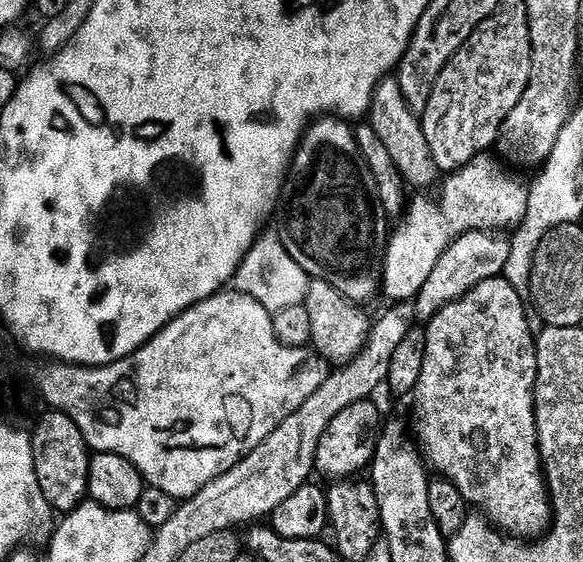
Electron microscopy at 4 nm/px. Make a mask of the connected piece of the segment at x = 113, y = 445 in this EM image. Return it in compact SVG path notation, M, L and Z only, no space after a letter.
M228 292L207 297L175 317L131 357L123 357L113 365L92 367L92 381L96 381L96 385L112 385L112 389L104 389L104 401L92 397L84 413L72 409L76 421L84 421L84 417L96 413L96 409L100 409L100 413L116 409L120 417L116 417L116 425L108 429L108 437L84 437L89 450L130 459L145 482L166 497L189 499L215 477L229 473L293 411L302 407L302 403L322 387L326 376L325 362L311 348L296 348L280 341L275 333L273 314L262 303L244 293Z

